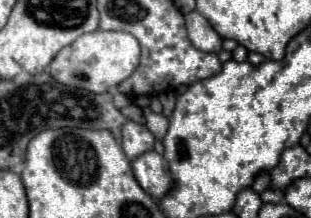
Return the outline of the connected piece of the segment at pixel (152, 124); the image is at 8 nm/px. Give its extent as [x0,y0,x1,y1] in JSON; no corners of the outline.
[143,108,169,138]

